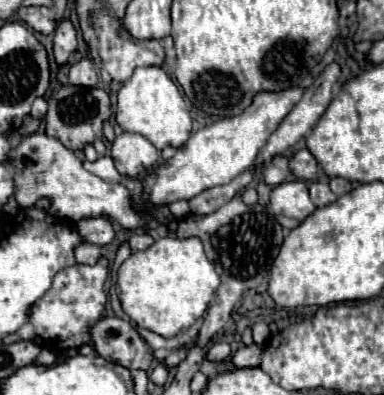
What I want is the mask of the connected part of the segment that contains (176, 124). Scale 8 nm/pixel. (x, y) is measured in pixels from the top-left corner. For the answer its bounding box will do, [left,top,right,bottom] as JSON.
[116,67,192,151]

